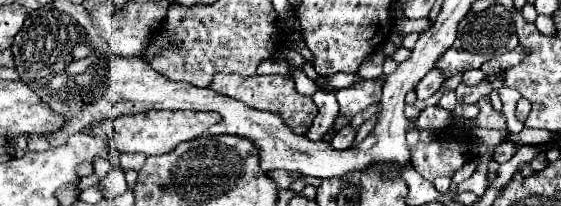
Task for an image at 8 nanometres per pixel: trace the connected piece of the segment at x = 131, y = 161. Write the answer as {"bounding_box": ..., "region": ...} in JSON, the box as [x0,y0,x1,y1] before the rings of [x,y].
{"bounding_box":[119,153,145,172],"region":[[[122,153],[119,158],[123,171],[131,169],[138,172],[145,163],[145,155],[142,153]]]}

